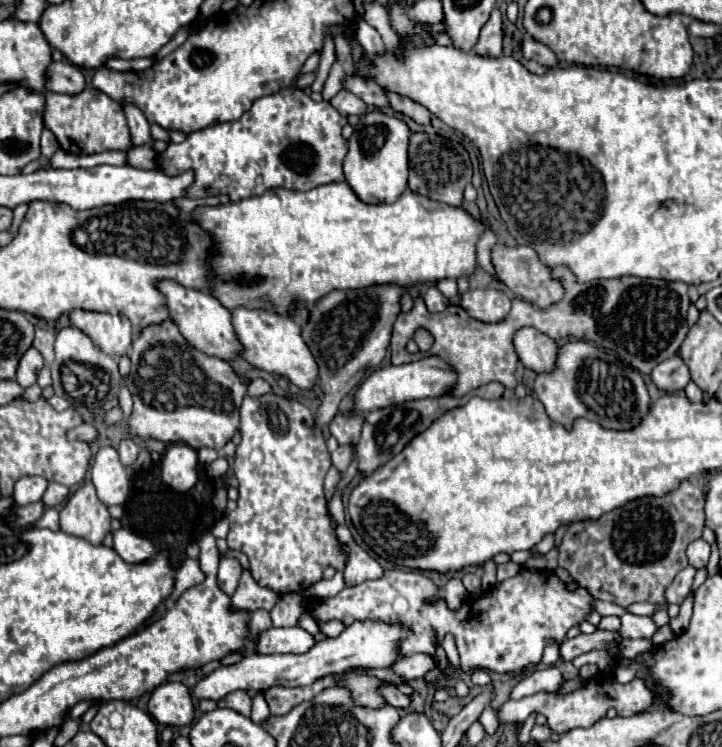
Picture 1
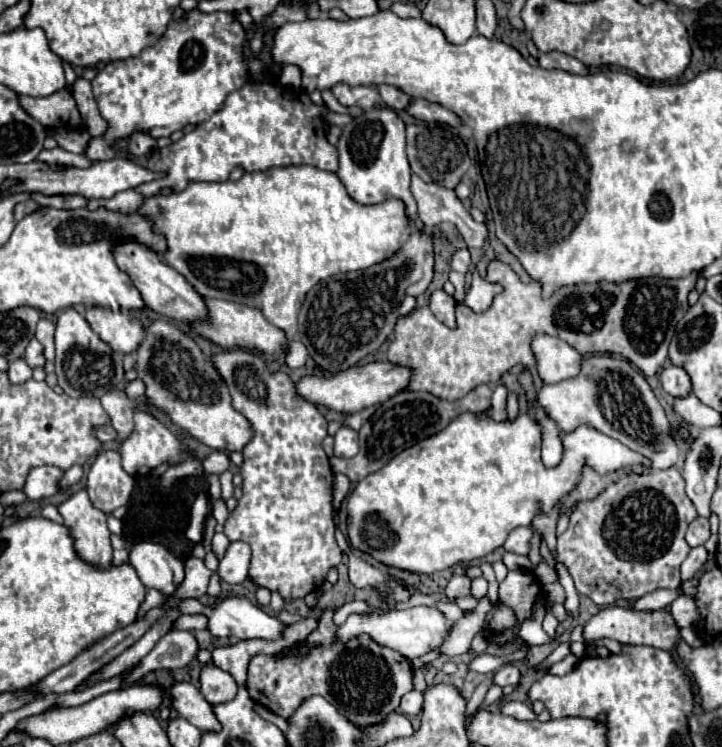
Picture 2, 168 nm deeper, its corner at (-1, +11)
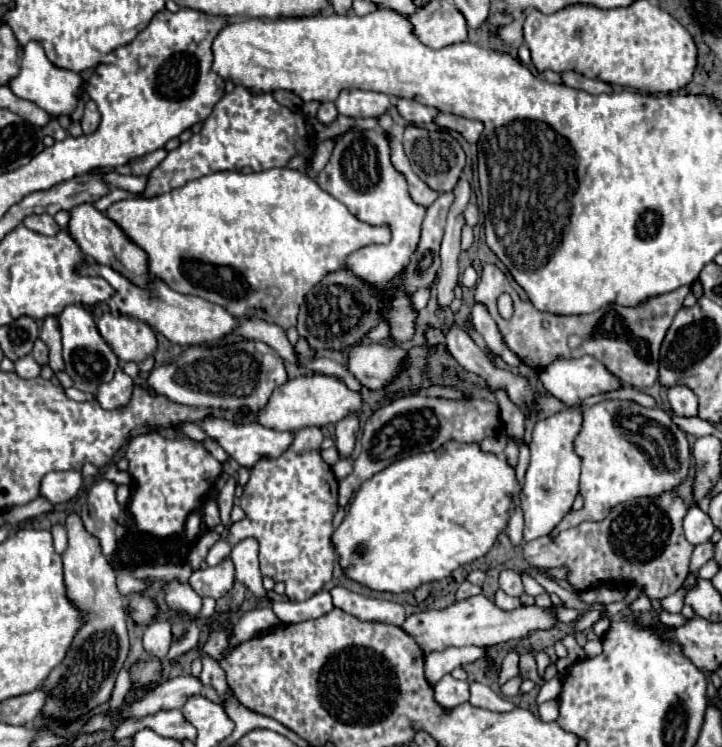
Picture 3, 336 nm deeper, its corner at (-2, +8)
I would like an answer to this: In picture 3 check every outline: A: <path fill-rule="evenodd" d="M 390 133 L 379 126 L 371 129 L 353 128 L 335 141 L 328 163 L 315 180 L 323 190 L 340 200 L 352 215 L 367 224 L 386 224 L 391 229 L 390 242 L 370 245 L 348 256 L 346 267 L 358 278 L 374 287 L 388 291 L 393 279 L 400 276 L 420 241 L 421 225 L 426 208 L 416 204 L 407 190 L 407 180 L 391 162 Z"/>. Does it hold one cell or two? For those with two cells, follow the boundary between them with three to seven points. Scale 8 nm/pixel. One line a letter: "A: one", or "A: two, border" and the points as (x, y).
A: one

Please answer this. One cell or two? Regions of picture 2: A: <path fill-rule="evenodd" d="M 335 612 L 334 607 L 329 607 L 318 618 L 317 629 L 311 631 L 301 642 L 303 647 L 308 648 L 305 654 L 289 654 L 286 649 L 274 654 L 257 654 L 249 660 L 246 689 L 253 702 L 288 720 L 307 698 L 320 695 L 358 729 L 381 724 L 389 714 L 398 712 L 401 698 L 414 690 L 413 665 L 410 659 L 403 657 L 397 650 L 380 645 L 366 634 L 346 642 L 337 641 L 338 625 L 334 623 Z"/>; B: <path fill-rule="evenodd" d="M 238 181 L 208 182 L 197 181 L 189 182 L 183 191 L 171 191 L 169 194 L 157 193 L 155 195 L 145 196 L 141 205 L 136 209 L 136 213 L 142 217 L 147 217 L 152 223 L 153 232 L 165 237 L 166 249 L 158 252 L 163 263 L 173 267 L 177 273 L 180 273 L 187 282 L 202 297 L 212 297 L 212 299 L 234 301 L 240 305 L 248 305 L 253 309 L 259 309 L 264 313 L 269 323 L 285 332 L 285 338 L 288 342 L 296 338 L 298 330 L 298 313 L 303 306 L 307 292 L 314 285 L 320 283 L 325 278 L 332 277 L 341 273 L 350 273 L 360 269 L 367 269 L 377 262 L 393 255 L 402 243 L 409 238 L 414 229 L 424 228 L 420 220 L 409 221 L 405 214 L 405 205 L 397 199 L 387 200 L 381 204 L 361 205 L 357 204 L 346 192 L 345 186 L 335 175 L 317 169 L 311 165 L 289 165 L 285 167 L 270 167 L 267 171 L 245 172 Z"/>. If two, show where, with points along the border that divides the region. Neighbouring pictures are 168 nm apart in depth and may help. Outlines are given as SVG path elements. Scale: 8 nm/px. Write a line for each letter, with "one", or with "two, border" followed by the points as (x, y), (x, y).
A: one
B: one

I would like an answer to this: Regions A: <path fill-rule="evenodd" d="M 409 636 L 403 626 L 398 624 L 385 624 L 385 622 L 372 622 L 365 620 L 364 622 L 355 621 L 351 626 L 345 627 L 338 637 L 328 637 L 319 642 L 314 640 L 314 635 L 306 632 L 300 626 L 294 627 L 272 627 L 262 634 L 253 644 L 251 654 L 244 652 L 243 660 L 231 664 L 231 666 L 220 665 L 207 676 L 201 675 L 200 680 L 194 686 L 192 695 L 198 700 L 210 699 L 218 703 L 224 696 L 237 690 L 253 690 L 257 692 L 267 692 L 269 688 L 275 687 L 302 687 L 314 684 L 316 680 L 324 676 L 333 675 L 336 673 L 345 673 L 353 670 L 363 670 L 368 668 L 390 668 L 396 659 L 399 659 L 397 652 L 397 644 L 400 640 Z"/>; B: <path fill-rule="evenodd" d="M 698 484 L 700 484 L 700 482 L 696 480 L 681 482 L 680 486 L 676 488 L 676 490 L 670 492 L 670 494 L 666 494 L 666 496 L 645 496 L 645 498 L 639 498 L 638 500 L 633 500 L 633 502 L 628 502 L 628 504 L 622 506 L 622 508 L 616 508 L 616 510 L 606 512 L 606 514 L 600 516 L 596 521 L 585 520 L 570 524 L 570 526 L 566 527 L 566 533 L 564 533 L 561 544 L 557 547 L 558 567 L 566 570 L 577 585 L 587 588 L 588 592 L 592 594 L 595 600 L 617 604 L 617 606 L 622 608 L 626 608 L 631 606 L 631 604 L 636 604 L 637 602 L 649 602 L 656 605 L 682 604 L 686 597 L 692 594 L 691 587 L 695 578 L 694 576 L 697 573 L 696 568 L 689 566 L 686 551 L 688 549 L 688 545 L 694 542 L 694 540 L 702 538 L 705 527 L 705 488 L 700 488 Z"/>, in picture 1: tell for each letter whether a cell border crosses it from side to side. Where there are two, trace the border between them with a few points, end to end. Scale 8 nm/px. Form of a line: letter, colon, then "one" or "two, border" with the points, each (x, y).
A: two, border (317, 641), (312, 647), (302, 653), (260, 653), (252, 649)
B: two, border (688, 565), (665, 588), (665, 603)

